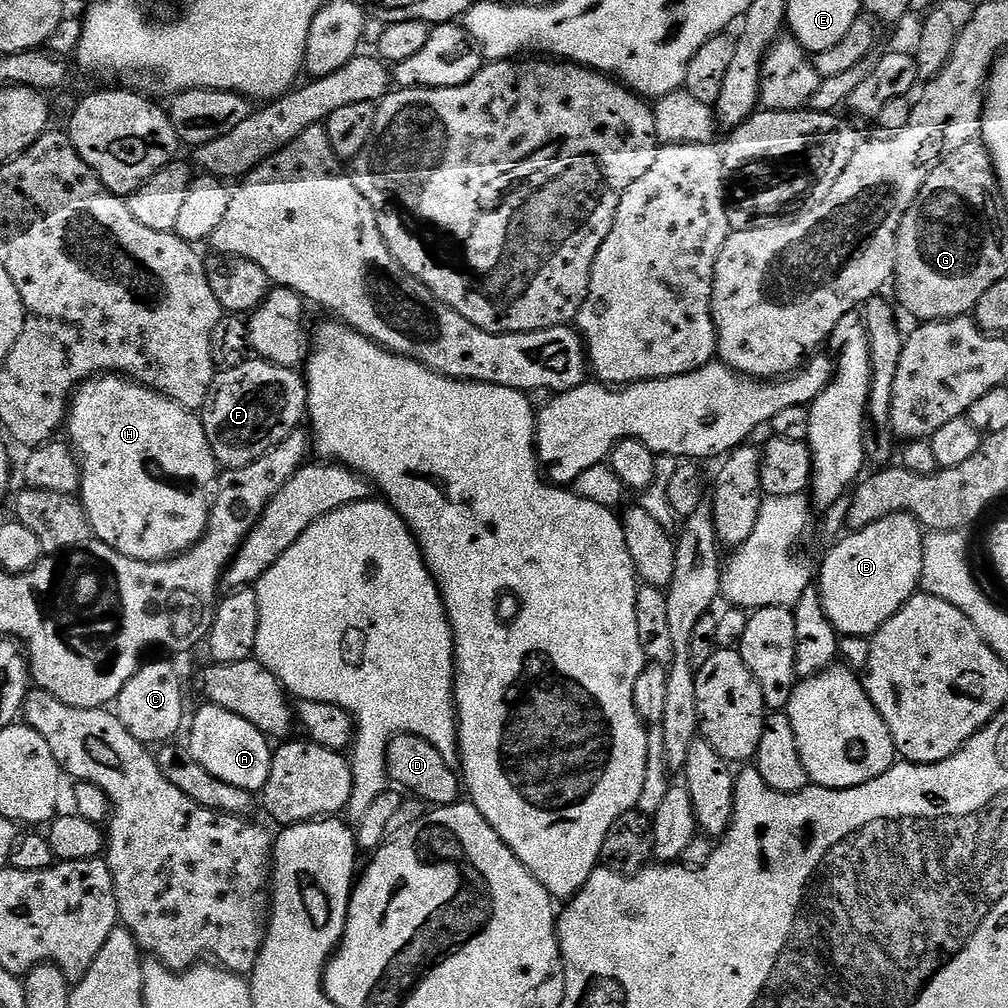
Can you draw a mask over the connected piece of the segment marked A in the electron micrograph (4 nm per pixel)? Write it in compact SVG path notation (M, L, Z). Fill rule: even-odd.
M205 703L204 708L196 712L196 717L191 717L190 727L187 729L188 741L186 747L192 757L210 770L214 778L222 778L222 782L230 782L230 786L242 786L242 790L253 794L263 793L266 782L270 778L272 753L274 751L269 737L258 730L246 718L238 714L230 714L230 710L219 708L216 704Z

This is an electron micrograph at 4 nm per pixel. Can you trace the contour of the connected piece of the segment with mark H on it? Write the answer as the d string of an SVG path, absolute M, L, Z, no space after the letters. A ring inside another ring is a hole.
M101 374L93 379L85 380L76 389L68 410L66 421L67 439L71 447L78 453L80 461L80 491L78 499L84 505L88 521L92 526L92 535L99 543L118 550L126 558L135 560L170 560L187 552L203 538L208 530L208 522L212 518L212 501L218 488L218 465L216 456L212 453L210 442L206 438L204 421L195 411L184 408L178 402L161 396L146 384L138 384L135 380L119 374Z

